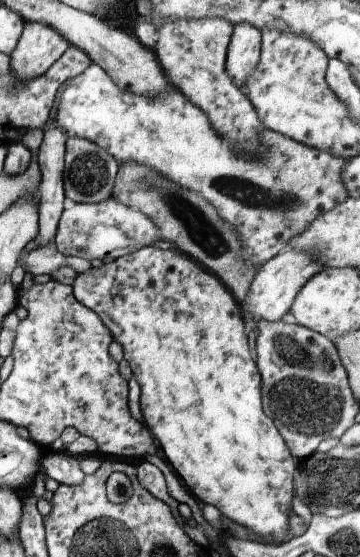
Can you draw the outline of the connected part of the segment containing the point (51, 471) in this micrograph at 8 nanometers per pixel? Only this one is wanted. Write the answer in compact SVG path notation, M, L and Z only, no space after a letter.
M48 449L43 455L43 470L47 477L46 490L55 493L60 484L81 485L85 481L85 473L80 467L80 459L65 450L55 452Z

